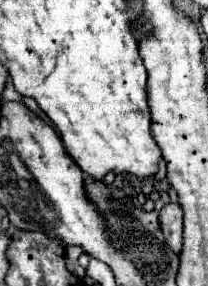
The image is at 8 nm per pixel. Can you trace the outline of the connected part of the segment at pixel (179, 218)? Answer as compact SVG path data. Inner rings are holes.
M170 201L168 205L164 205L160 209L158 219L160 219L162 233L166 237L166 243L170 245L172 251L180 253L180 249L182 249L182 221L184 221L182 207L178 203Z

